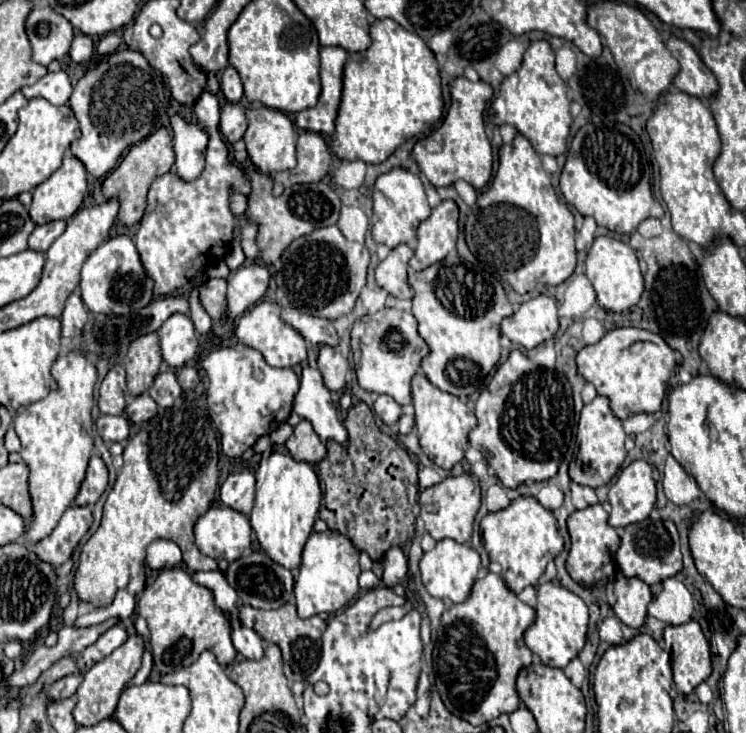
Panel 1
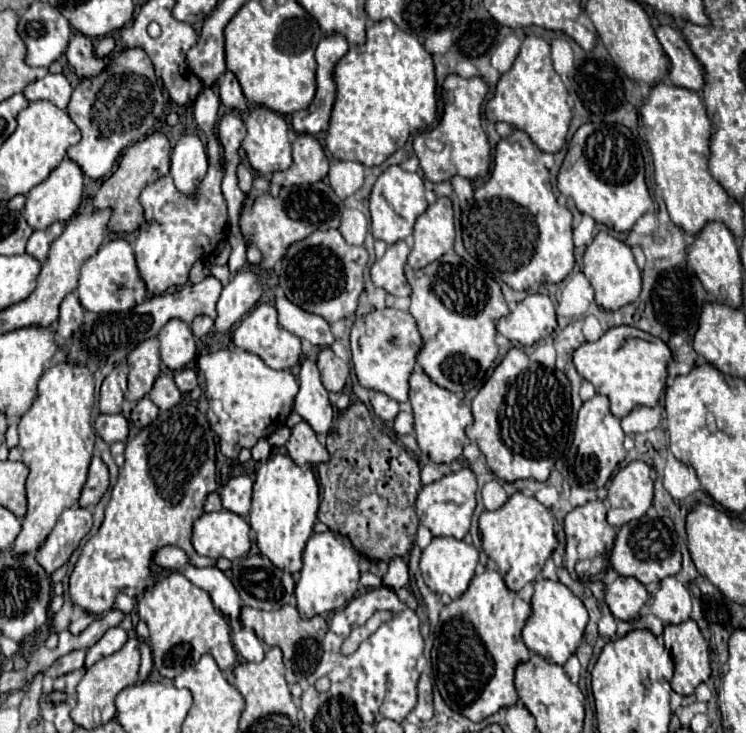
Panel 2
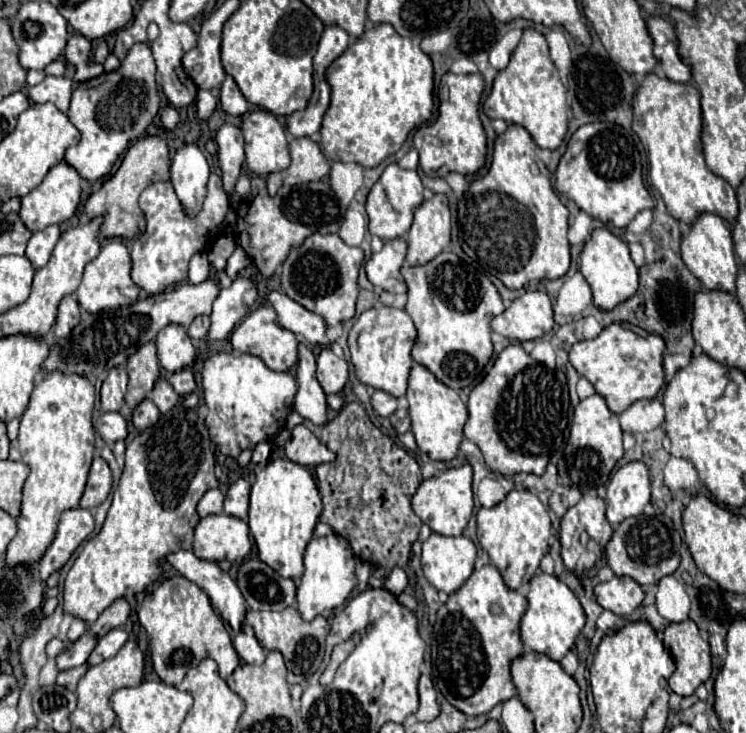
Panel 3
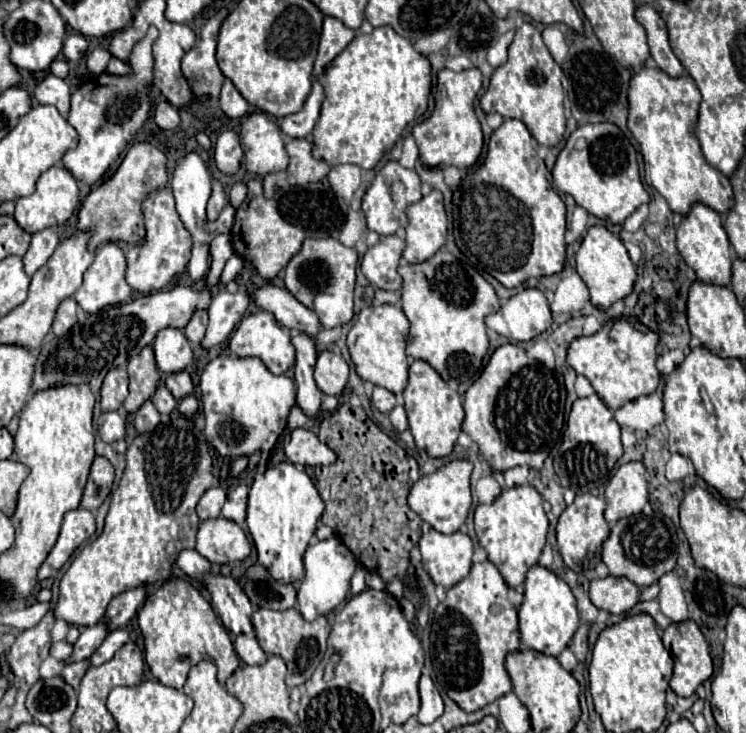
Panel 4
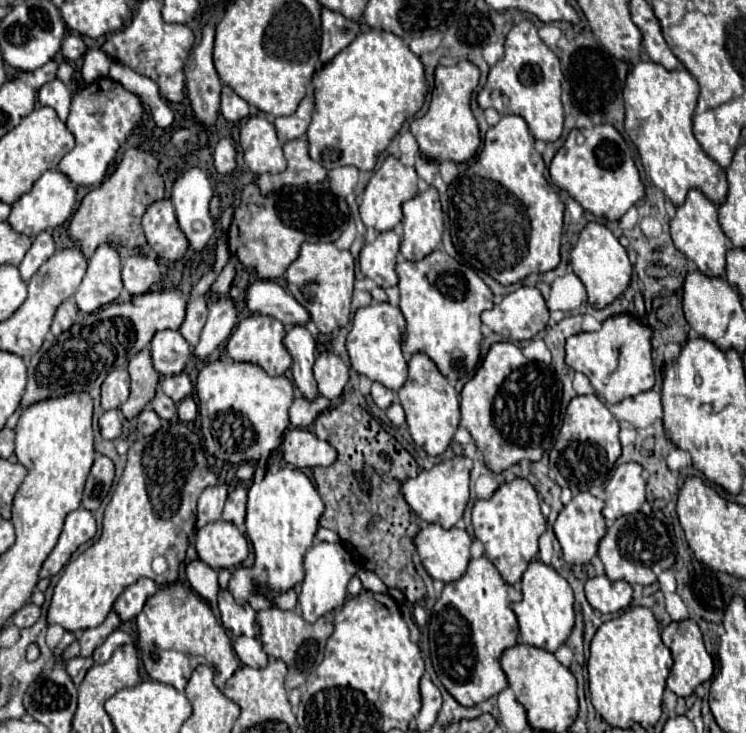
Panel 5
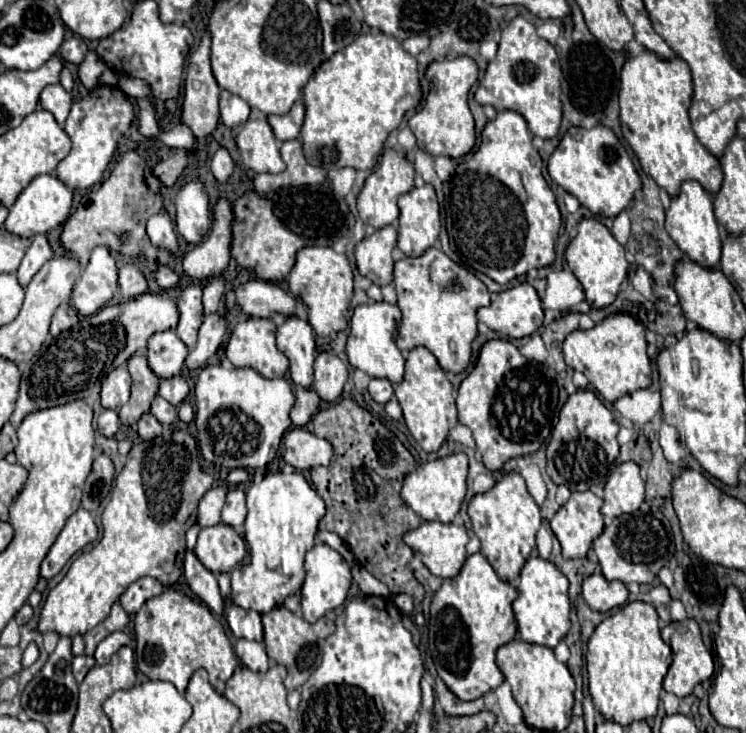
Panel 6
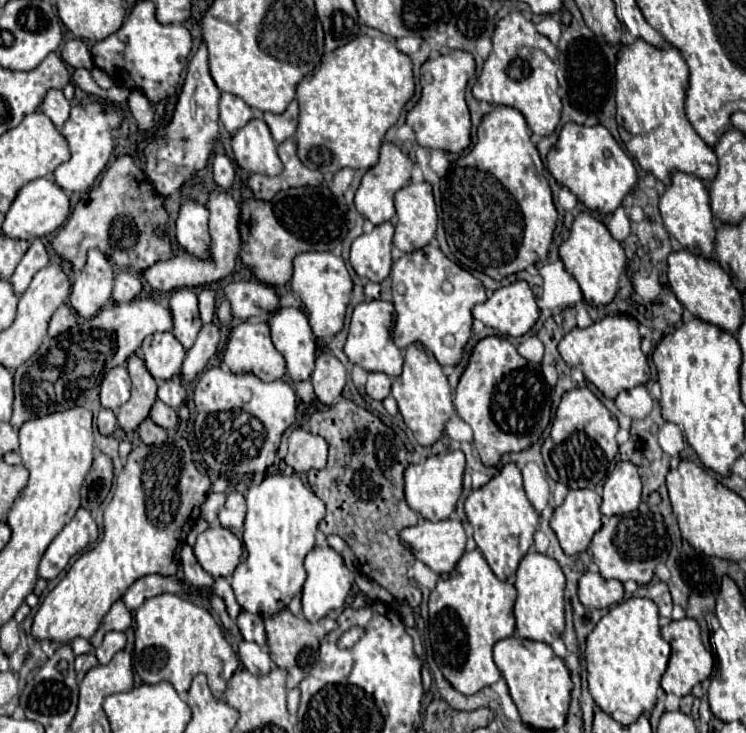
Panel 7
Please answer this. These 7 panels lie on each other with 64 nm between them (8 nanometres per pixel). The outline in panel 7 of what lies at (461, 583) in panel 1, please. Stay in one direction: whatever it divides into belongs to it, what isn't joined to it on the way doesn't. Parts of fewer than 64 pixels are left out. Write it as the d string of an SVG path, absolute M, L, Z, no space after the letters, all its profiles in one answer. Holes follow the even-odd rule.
M420 518L416 526L400 532L400 540L420 562L430 566L436 574L444 574L452 572L464 554L466 532L464 526L452 518L440 522Z

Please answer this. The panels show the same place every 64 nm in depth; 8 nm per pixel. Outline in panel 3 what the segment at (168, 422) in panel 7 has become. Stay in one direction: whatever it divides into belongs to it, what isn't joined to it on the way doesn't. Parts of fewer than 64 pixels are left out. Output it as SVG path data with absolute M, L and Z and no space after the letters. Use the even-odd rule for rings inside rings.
M160 378L156 382L154 390L150 392L150 398L152 398L152 402L158 406L158 410L162 414L168 412L168 410L172 410L176 406L176 402L178 402L178 394L172 390L172 386L164 378Z

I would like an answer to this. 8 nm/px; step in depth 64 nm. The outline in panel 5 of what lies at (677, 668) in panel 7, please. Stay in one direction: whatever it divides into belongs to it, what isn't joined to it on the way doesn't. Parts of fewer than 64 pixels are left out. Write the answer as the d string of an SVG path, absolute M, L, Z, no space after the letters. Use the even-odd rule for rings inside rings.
M682 620L682 622L670 622L662 630L662 640L668 642L670 652L674 654L674 666L670 670L666 686L676 694L676 696L690 696L694 688L706 680L710 680L714 673L714 662L712 656L706 652L702 632L694 620Z

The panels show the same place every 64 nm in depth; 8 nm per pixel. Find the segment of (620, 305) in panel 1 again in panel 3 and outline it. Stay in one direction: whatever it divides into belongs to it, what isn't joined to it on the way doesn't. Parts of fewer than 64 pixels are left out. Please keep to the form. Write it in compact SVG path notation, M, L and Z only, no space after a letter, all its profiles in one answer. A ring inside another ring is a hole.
M596 228L590 240L586 240L580 252L580 274L588 280L592 288L594 306L602 310L612 310L616 304L634 296L638 288L638 268L630 258L628 246L606 228Z

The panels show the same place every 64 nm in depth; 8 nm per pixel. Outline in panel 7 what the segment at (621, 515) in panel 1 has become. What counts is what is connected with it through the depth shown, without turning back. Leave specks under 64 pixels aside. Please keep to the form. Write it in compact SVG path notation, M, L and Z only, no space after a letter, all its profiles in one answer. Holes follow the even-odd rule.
M618 462L604 482L600 512L604 516L632 512L638 508L640 498L642 498L642 484L638 468L632 462Z

